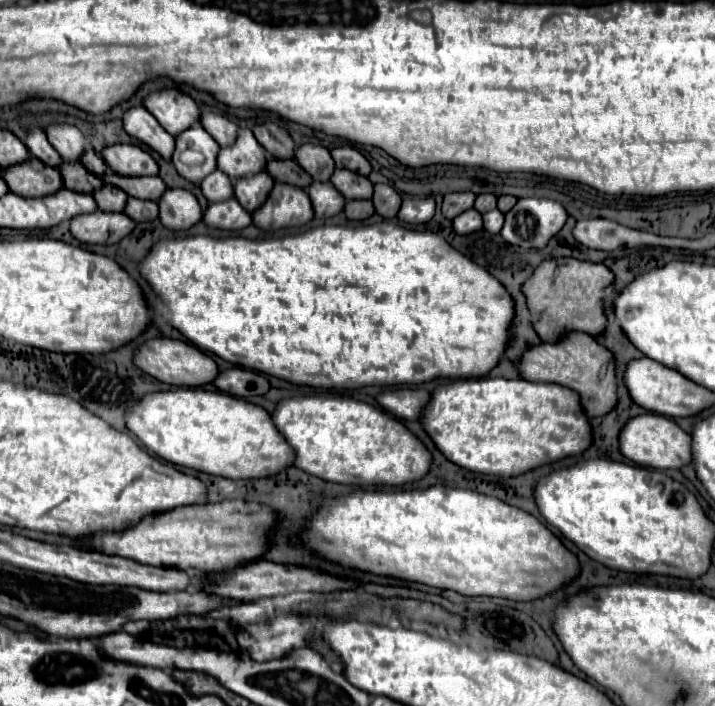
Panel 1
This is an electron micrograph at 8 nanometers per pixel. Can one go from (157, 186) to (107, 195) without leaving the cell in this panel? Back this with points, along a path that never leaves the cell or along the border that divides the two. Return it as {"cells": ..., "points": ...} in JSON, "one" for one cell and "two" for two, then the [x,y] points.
{"cells":"two","points":[[105,183],[111,184],[112,186],[117,186],[118,188],[120,188],[120,190],[124,190],[124,192],[128,194],[129,197]]}

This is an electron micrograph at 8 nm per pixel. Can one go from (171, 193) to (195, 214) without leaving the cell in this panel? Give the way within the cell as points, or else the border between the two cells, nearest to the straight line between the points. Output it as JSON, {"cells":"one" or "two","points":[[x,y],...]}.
{"cells":"one","points":[[182,203]]}

